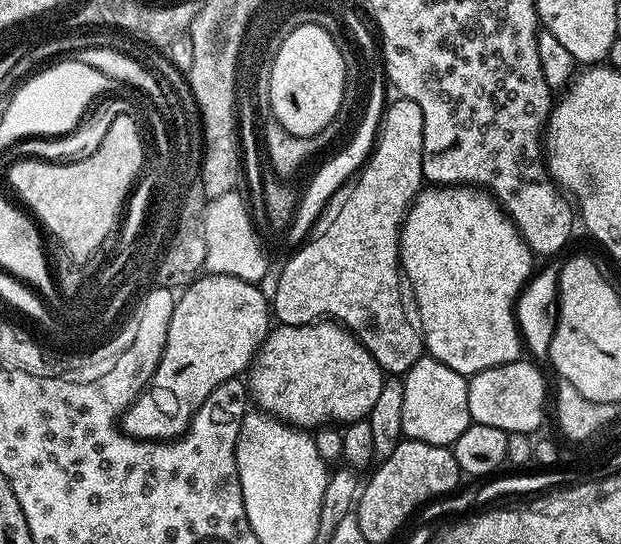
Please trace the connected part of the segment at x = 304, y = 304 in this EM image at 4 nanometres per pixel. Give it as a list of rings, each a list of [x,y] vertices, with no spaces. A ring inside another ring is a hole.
[[[386,104],[376,144],[361,165],[359,175],[334,194],[307,240],[286,259],[277,277],[277,286],[271,292],[271,313],[280,324],[311,325],[328,319],[344,325],[356,337],[362,331],[357,329],[357,321],[369,325],[373,309],[385,305],[381,297],[389,297],[389,293],[393,293],[393,297],[403,295],[401,224],[423,188],[423,144],[417,145],[417,161],[413,161],[413,165],[409,165],[409,161],[401,165],[397,153],[405,153],[401,145],[405,145],[409,137],[401,137],[401,133],[405,133],[405,125],[417,121],[417,117],[423,117],[423,111],[414,104],[393,121],[393,109]],[[382,133],[397,133],[397,141],[385,145]]]

